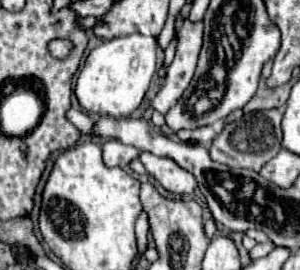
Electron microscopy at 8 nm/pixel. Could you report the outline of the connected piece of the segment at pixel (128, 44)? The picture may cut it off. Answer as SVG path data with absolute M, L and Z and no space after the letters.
M138 32L104 40L100 46L96 46L88 54L84 68L76 80L74 94L80 106L86 112L100 116L108 114L114 118L130 116L134 110L138 110L156 72L156 46L158 42L154 36L144 36Z

